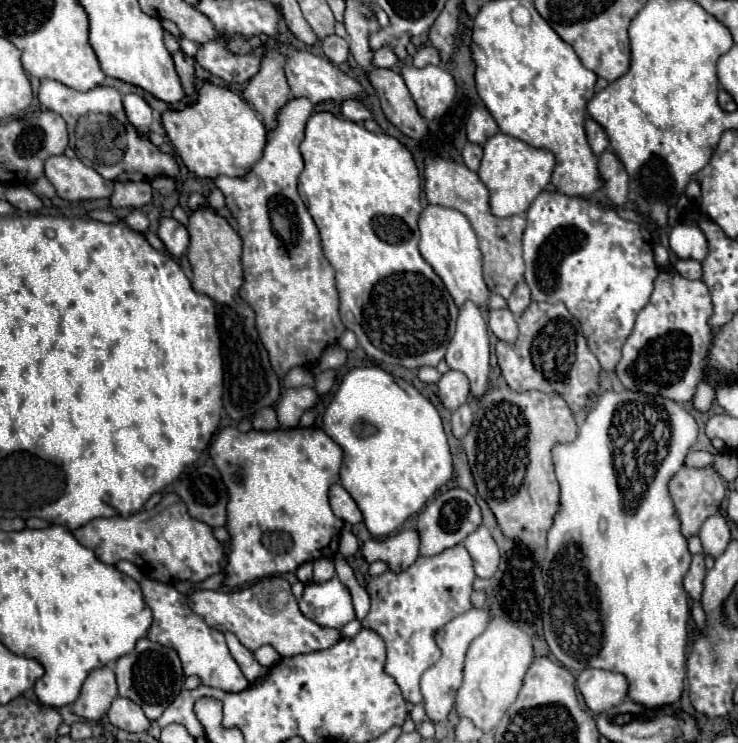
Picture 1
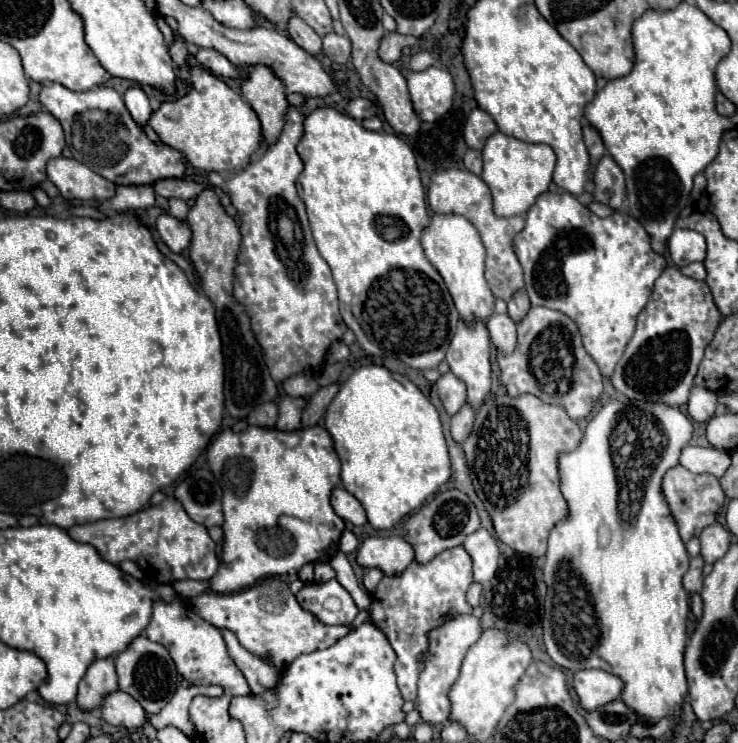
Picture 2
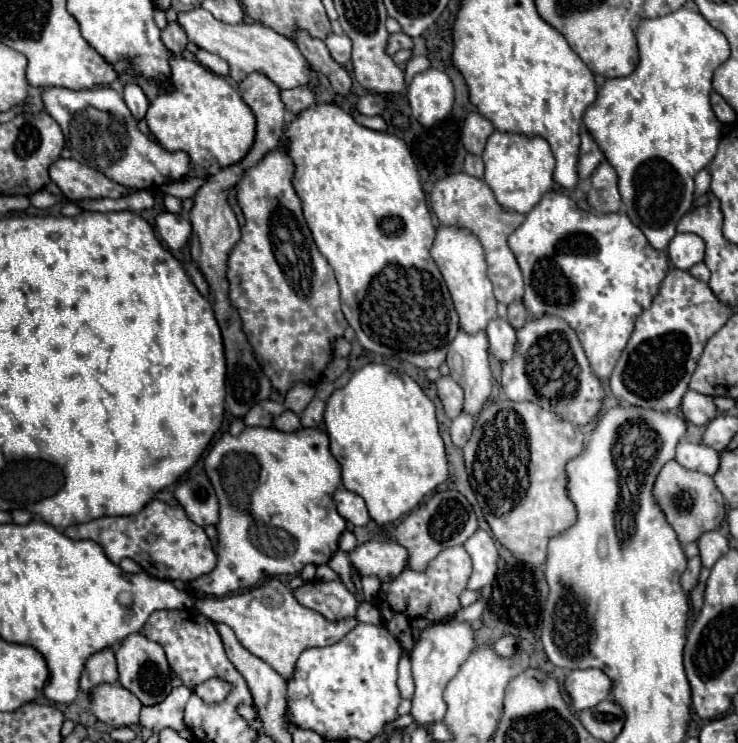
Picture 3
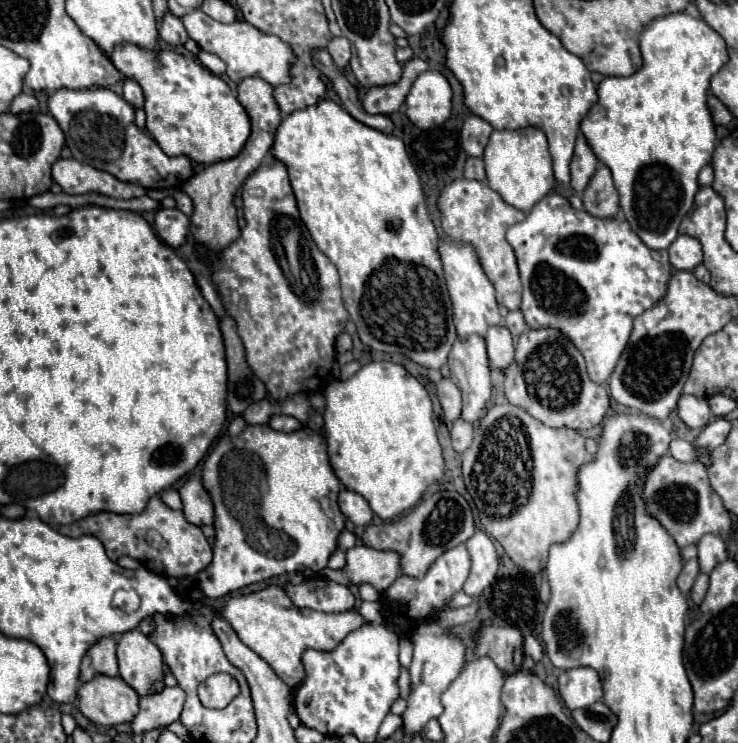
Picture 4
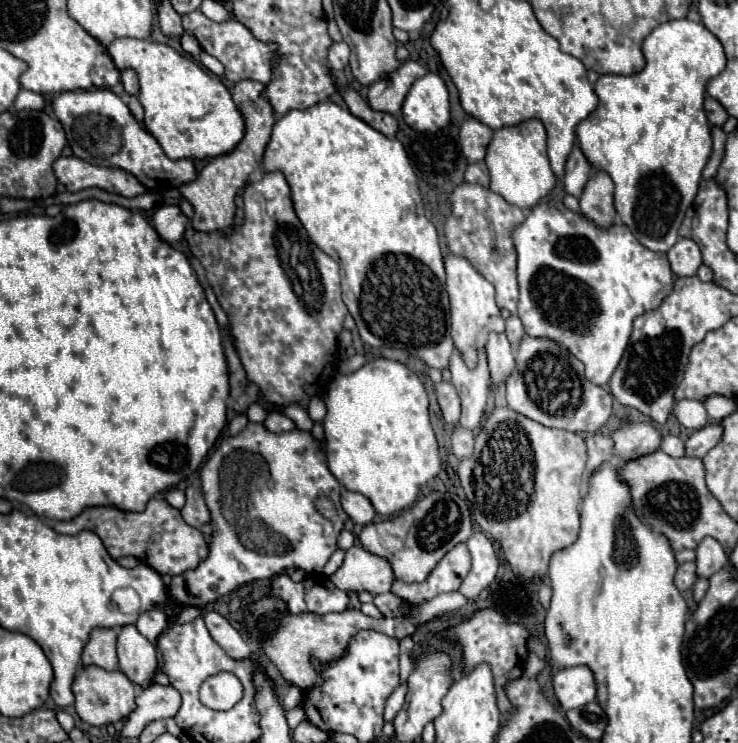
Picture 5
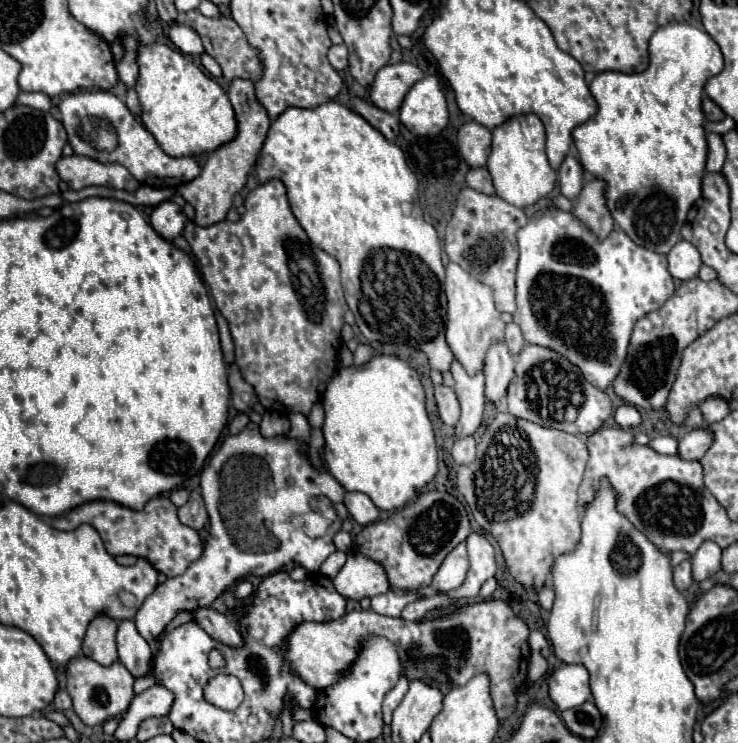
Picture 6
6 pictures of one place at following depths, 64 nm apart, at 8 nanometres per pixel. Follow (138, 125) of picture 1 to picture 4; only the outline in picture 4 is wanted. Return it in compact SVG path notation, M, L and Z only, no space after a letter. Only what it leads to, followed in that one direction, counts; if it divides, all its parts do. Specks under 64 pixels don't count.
M126 78L126 82L124 82L124 98L126 98L132 106L142 106L142 104L144 104L142 88L138 86L138 82L136 82L136 80Z

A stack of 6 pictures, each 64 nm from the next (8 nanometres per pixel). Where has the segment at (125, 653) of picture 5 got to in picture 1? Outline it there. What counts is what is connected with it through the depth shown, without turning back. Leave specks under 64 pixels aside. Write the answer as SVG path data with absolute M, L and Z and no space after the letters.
M140 638L130 654L120 656L114 662L114 672L118 680L118 694L136 702L150 720L160 718L164 708L178 696L184 682L178 654L172 648L156 644L148 638Z

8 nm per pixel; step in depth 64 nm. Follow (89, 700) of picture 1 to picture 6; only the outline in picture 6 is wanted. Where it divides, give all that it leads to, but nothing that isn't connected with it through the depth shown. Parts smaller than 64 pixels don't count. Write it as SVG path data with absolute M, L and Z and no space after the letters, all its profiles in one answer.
M98 614L84 636L82 642L82 654L96 660L102 666L110 666L118 654L116 654L116 628L118 622L110 618L108 614Z

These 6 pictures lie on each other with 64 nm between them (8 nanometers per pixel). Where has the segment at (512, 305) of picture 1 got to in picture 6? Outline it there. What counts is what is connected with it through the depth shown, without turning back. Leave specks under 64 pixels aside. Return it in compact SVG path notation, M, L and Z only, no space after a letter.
M512 322L506 326L506 346L508 346L508 352L512 356L518 356L520 354L520 348L524 348L524 338L522 338L522 332L520 328Z

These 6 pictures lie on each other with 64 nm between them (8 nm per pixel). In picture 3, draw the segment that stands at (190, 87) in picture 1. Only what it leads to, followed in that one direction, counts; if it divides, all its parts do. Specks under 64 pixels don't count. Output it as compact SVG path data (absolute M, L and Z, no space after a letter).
M168 22L168 26L162 30L162 42L170 52L180 54L188 44L188 36L178 22Z

